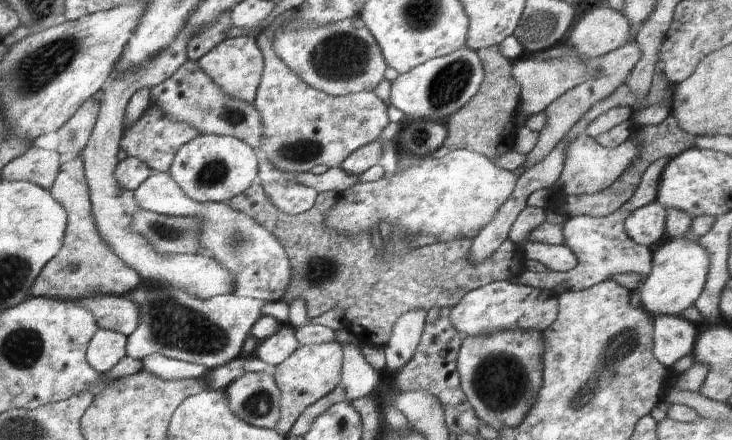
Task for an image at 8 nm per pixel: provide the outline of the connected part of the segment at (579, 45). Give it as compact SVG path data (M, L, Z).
M598 7L574 25L569 40L578 55L593 59L616 50L629 38L629 20L616 9Z

